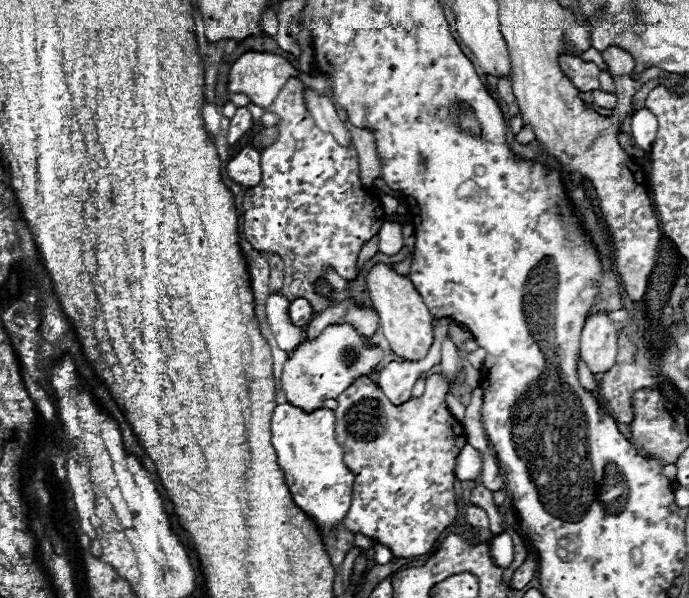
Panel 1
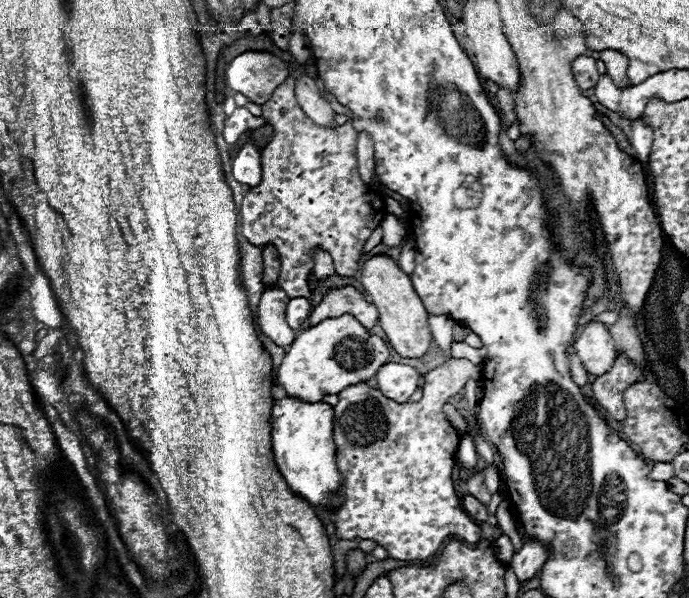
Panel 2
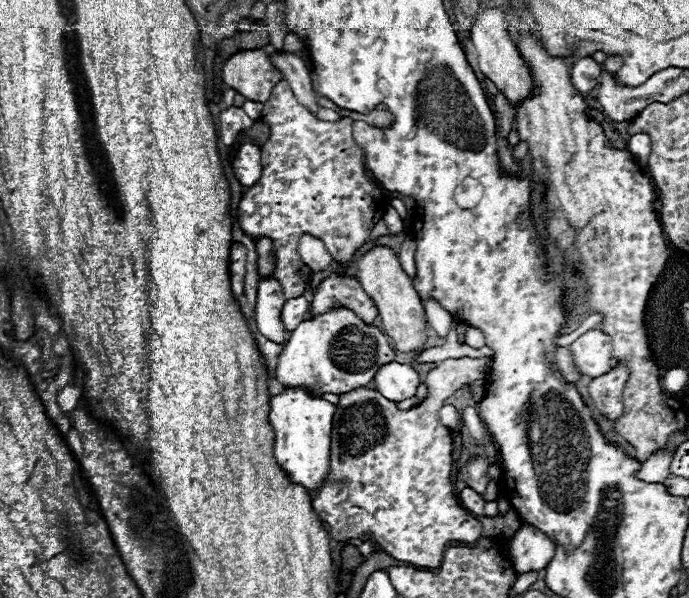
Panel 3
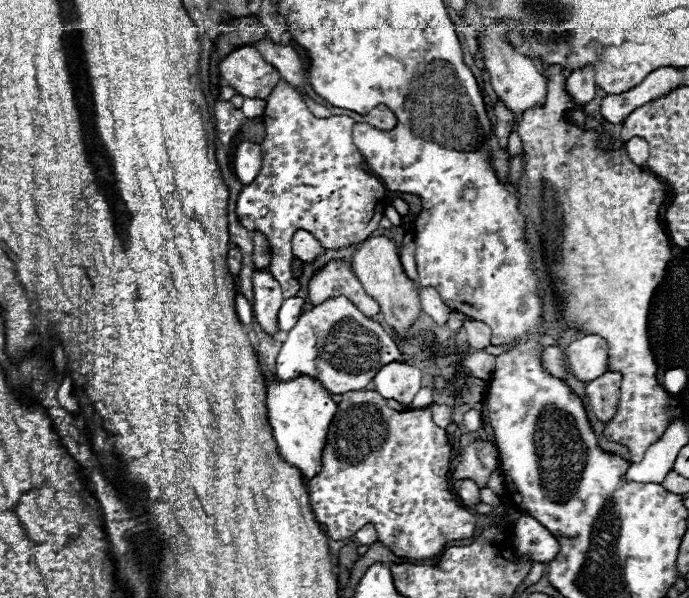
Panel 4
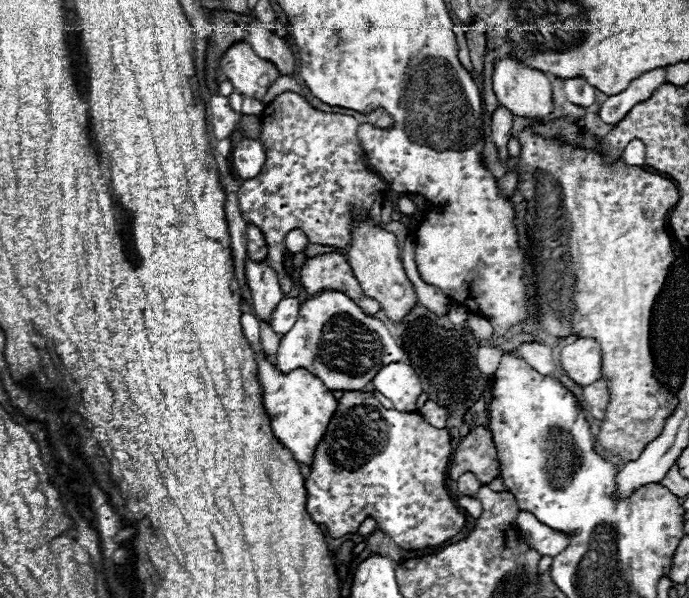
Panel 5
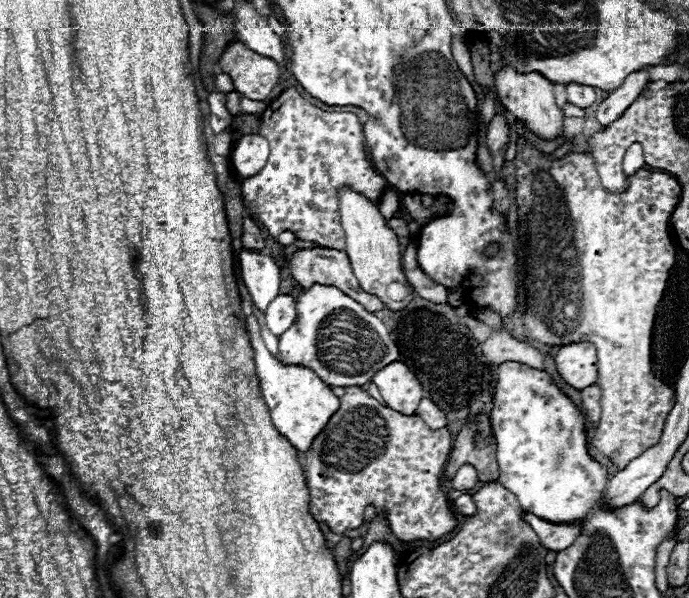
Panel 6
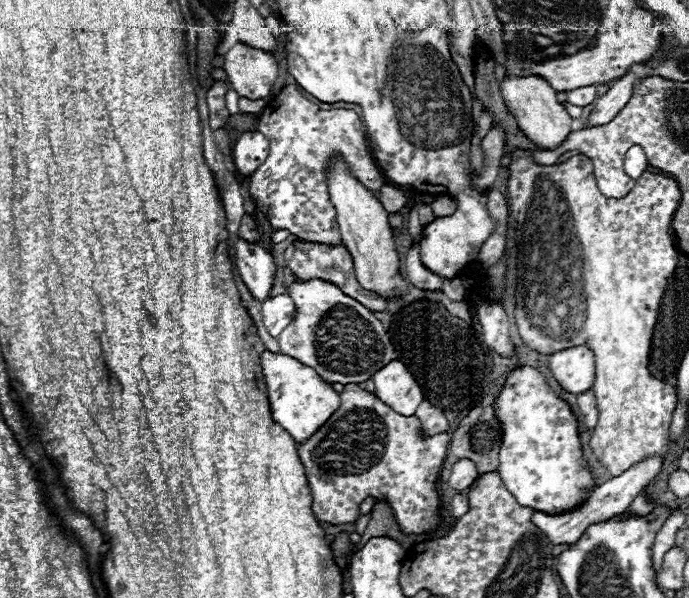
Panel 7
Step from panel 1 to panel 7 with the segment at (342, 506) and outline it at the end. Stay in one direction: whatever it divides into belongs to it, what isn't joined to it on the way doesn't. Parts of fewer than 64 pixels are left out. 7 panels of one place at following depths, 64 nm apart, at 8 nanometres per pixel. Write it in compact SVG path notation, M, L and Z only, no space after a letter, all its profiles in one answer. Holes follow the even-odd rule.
M266 350L260 354L260 366L272 418L292 436L296 444L304 444L340 408L340 396L334 392L334 388L298 360Z

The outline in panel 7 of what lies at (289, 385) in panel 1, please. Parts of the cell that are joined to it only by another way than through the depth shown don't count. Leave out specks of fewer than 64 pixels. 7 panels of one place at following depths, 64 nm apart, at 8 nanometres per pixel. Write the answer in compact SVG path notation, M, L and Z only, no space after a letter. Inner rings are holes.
M324 280L300 282L288 286L288 296L296 304L292 324L278 336L280 354L314 368L328 384L360 384L374 372L396 360L396 350L382 322L358 300L346 296L338 286Z

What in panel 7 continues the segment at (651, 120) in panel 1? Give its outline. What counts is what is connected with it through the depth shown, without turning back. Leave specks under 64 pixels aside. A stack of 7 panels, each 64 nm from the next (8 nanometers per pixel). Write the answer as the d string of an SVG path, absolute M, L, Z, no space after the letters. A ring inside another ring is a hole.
M632 146L632 148L626 152L626 156L624 156L624 172L626 172L632 180L636 180L636 178L640 178L640 174L646 170L646 166L648 166L648 160L646 160L646 156L644 156L644 150L642 150L640 146Z

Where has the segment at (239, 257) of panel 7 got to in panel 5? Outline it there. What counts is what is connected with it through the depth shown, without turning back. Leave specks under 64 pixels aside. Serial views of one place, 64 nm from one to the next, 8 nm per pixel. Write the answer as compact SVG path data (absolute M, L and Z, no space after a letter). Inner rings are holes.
M248 260L246 280L248 280L250 292L252 292L252 310L254 310L256 318L270 324L274 308L284 298L276 272L266 262L260 264L260 262Z

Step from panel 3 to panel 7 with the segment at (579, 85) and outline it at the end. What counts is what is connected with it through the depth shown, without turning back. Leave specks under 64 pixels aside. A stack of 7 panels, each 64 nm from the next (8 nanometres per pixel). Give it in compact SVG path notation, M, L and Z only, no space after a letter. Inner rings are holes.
M584 86L584 88L576 88L568 92L568 102L574 106L588 106L596 100L596 86Z

